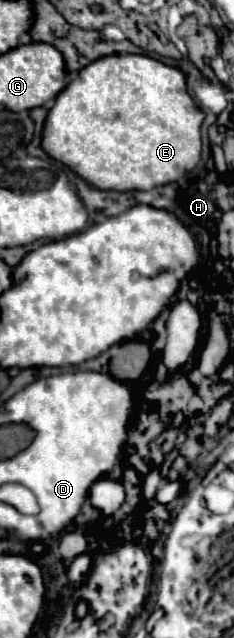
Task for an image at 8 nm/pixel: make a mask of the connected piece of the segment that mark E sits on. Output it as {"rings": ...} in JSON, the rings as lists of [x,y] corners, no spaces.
{"rings":[[[110,55],[92,61],[56,95],[44,121],[42,149],[94,189],[148,191],[176,181],[196,167],[202,151],[202,119],[204,113],[192,103],[182,71],[146,55]]]}

